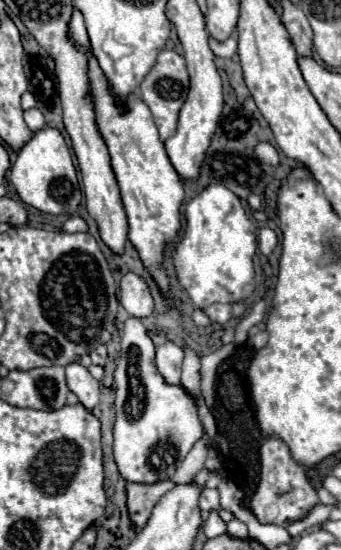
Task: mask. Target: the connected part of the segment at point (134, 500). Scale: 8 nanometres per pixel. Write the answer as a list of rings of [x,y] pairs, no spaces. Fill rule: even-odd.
[[[162,480],[156,484],[126,484],[128,516],[130,516],[136,532],[140,532],[140,528],[144,528],[156,502],[172,488],[174,488],[172,480]]]

